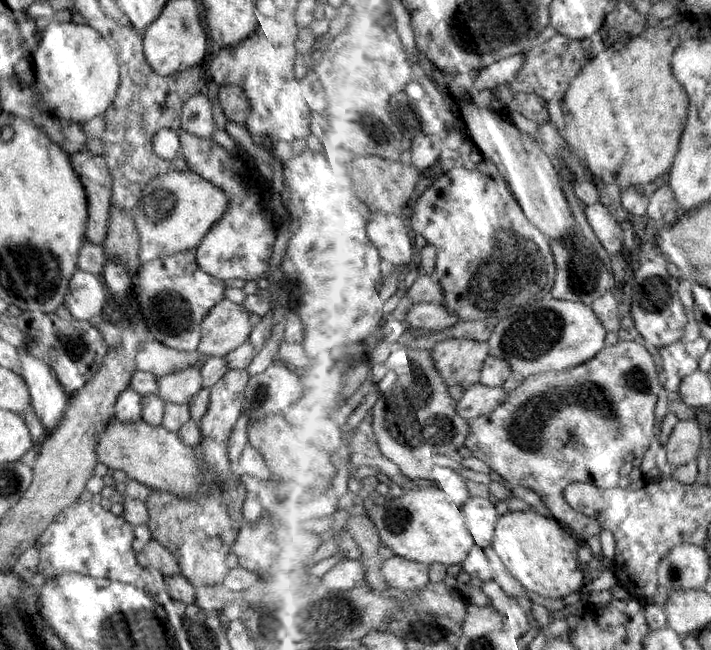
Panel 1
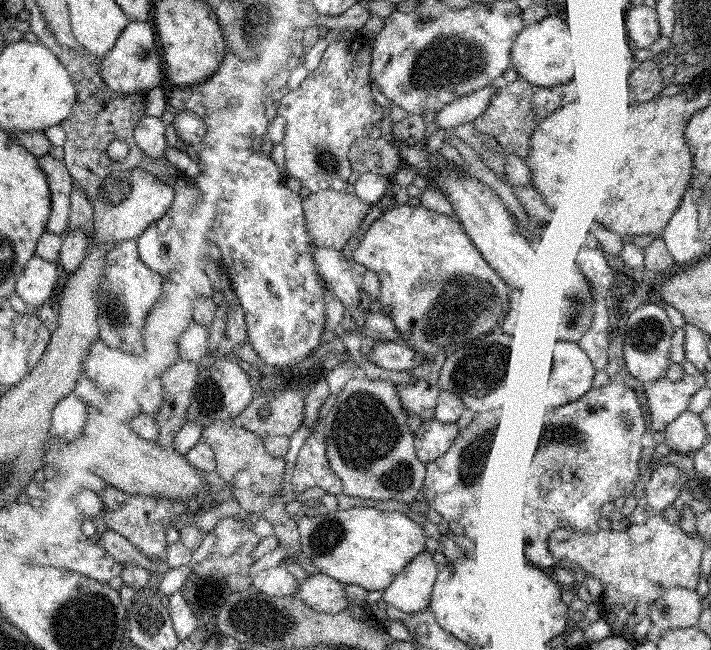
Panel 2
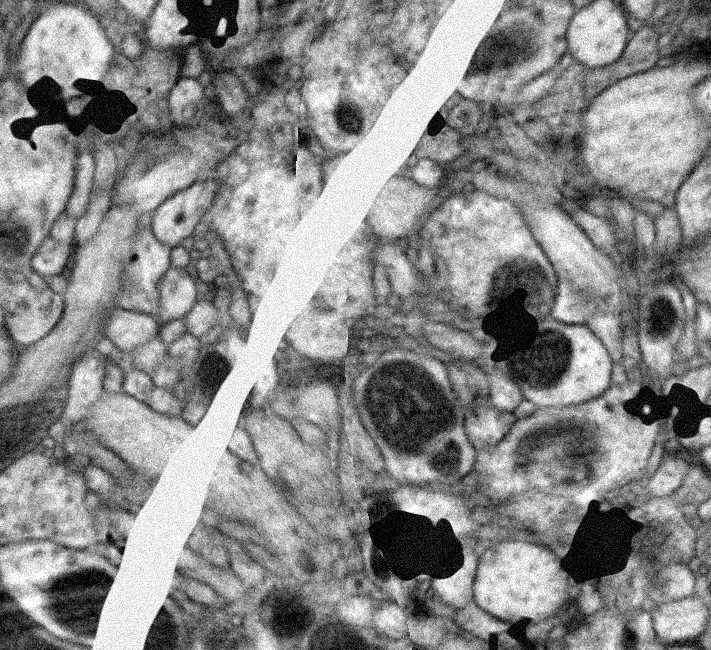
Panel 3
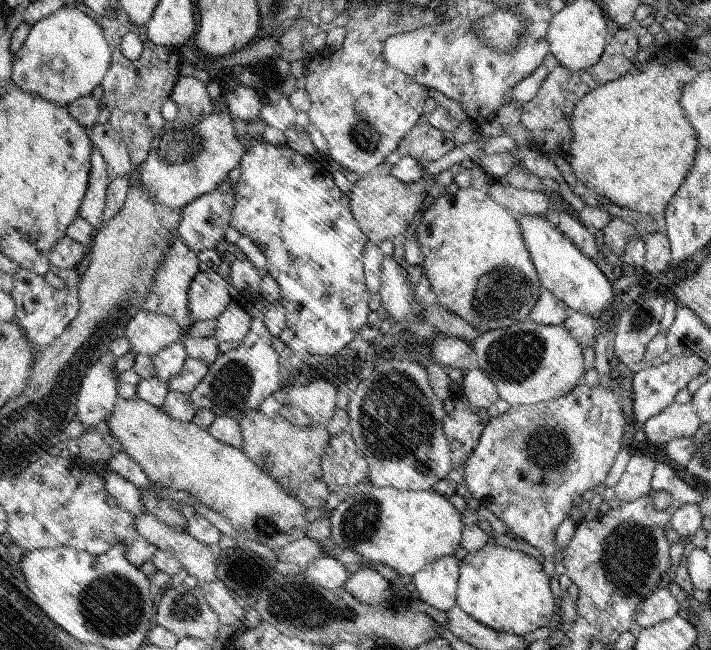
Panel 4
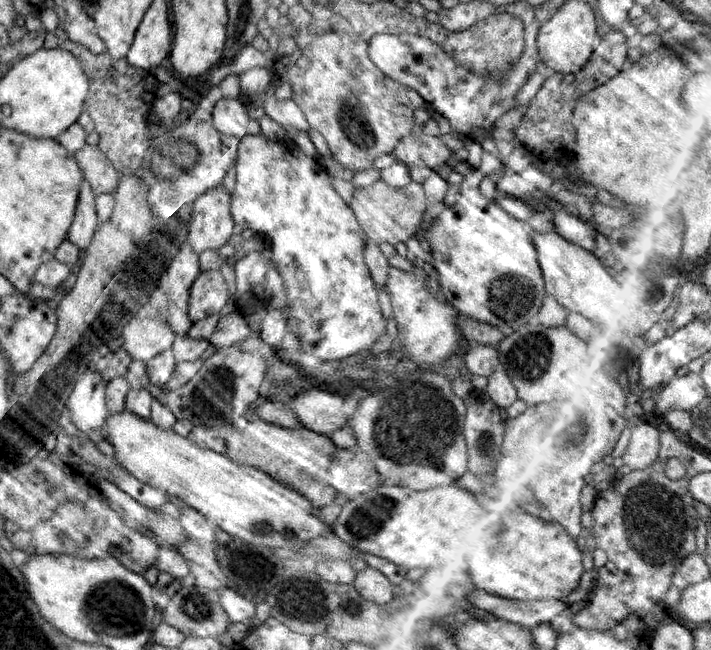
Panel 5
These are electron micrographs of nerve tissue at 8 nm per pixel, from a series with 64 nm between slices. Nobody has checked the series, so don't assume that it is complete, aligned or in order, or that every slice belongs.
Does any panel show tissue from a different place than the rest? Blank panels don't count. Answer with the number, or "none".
none

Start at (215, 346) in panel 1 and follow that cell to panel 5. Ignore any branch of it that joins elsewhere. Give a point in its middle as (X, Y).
(209, 295)

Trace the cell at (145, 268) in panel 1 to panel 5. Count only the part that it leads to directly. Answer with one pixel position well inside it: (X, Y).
(170, 300)

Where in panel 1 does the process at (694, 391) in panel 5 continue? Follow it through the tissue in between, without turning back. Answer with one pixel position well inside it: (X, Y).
(698, 390)

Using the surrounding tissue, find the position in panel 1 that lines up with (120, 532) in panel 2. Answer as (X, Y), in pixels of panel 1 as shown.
(171, 549)

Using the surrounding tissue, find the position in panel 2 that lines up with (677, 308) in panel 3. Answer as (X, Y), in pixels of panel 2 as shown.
(663, 325)

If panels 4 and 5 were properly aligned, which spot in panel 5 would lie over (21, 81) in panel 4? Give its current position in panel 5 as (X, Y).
(4, 114)

